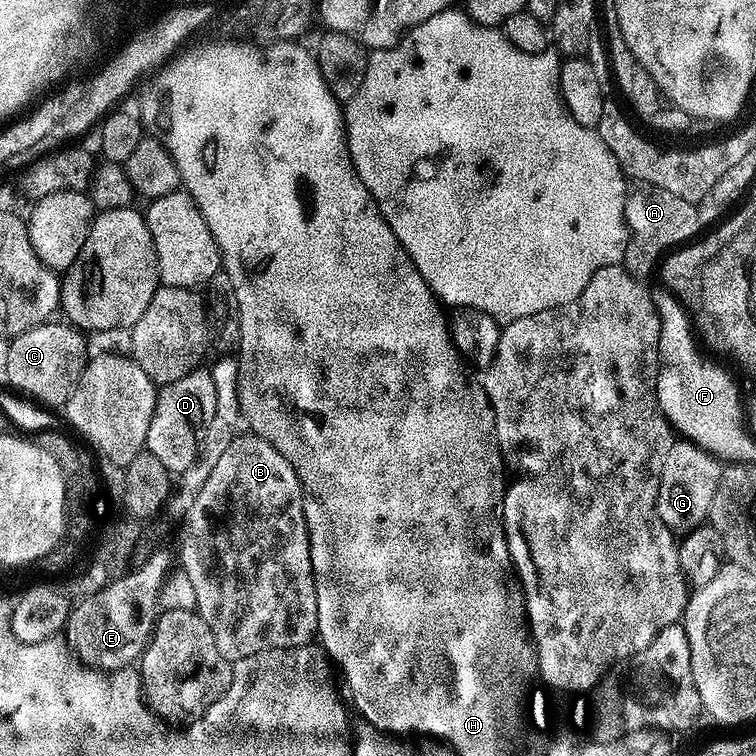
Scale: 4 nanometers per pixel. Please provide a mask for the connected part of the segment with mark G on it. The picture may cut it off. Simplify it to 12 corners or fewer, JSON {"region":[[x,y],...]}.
{"region":[[673,439],[656,513],[673,534],[708,520],[721,461]]}

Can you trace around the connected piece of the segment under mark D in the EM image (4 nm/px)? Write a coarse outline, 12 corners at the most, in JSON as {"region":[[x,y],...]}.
{"region":[[201,366],[157,391],[147,451],[168,472],[200,455],[214,418]]}

